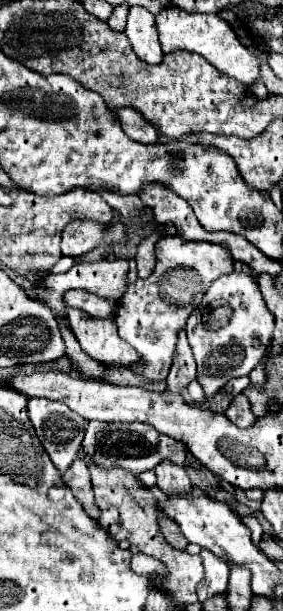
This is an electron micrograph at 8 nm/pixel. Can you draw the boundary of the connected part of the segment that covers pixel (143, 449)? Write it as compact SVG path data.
M89 422L83 448L81 448L81 458L89 464L97 464L105 470L113 468L123 468L129 470L131 474L141 474L145 470L153 470L161 460L169 458L177 464L185 462L187 446L175 438L169 438L161 432L157 432L149 424L133 422L133 424L105 424L105 422Z

